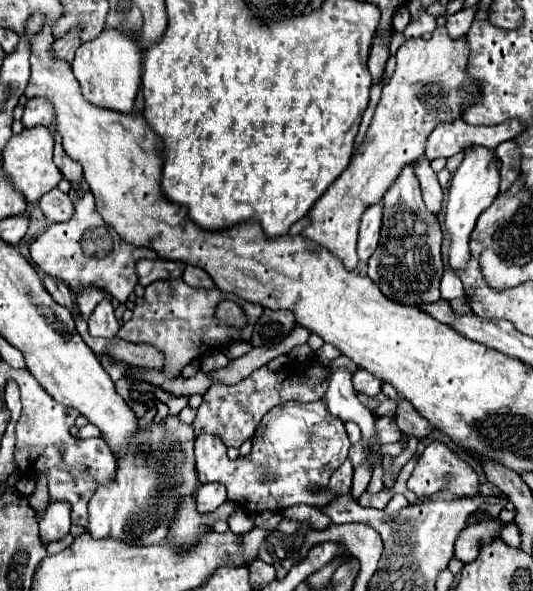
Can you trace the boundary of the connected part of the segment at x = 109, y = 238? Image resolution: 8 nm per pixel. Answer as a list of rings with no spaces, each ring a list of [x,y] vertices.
[[[85,192],[75,204],[75,214],[69,222],[49,226],[29,248],[33,262],[51,278],[63,280],[73,292],[79,292],[83,286],[93,284],[109,292],[115,300],[127,302],[135,284],[137,272],[135,264],[141,258],[157,258],[157,252],[149,248],[139,248],[127,244],[119,234],[105,224],[101,214],[95,208],[95,198],[91,192]]]

